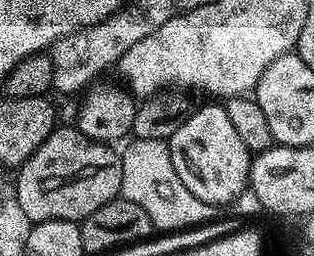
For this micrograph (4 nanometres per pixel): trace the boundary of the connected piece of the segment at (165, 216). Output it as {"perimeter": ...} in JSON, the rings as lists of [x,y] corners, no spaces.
{"perimeter":[[[134,139],[132,143],[126,143],[125,152],[123,148],[120,153],[123,166],[121,196],[142,208],[147,218],[151,218],[154,229],[162,233],[180,232],[182,228],[192,228],[212,221],[218,215],[218,205],[195,198],[195,194],[191,194],[191,190],[179,182],[179,174],[175,174],[166,141]]]}

